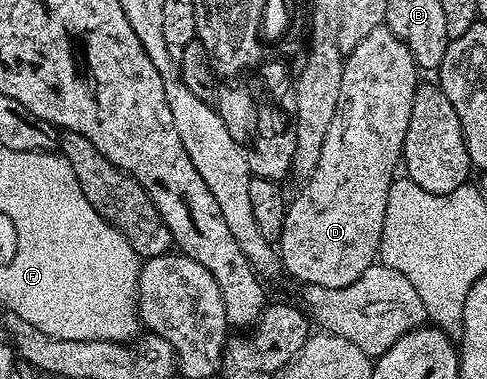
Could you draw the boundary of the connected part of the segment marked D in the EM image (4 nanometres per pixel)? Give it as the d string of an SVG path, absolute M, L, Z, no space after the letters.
M386 26L373 30L373 34L361 38L352 52L346 53L343 61L343 73L341 74L341 94L337 94L337 110L333 114L333 122L329 122L329 131L325 134L325 143L321 146L321 158L317 158L317 166L312 170L311 175L302 181L303 189L296 194L288 203L287 213L285 214L285 226L281 238L277 241L277 251L281 261L281 268L284 273L288 272L295 280L300 280L300 285L321 286L322 288L340 288L349 286L349 282L357 282L365 270L369 270L371 264L376 263L379 255L379 243L385 231L387 223L387 199L391 189L392 180L396 179L398 169L401 164L403 154L403 143L405 134L409 130L409 118L413 110L413 98L415 91L421 83L421 69L415 63L413 54L409 54L409 46L401 42L391 33Z

